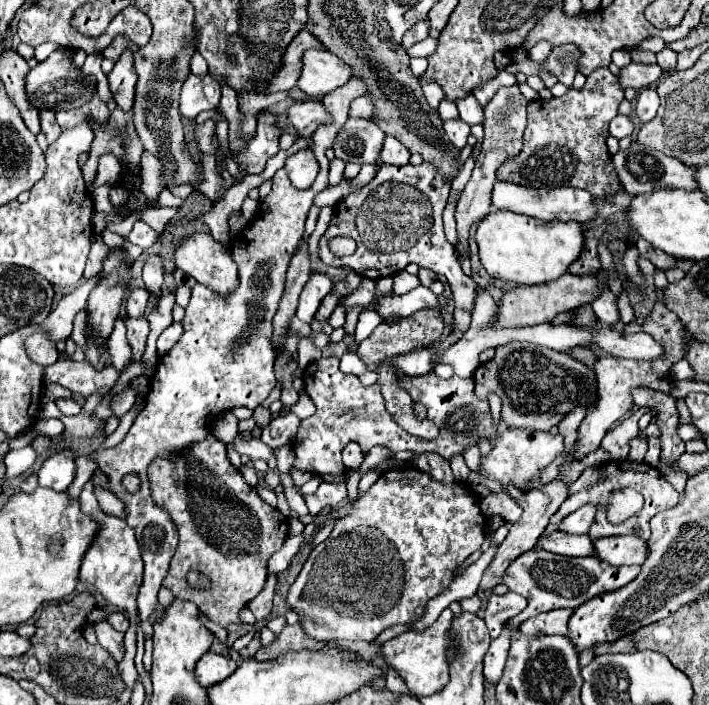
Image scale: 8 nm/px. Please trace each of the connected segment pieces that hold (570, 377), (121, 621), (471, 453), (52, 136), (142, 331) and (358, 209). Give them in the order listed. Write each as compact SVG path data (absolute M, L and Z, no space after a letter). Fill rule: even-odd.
M507 344L503 348L495 348L495 358L481 364L475 370L475 394L481 400L487 400L489 392L495 392L503 400L503 422L509 428L531 428L531 430L549 430L557 426L567 412L571 412L577 406L593 408L597 402L597 378L591 366L575 360L569 354L555 352L549 348L539 348L533 344Z
M113 612L107 620L109 620L109 624L111 624L115 630L119 630L119 632L125 632L125 630L127 630L127 626L129 626L127 616L125 616L125 614L121 614L121 612Z
M477 446L466 450L464 454L466 465L471 471L478 471L480 468L480 450Z
M41 110L39 116L41 116L41 130L45 132L49 144L55 142L59 138L59 132L61 132L59 124L55 122L55 112L53 110Z
M125 316L125 326L127 326L127 338L133 348L133 360L139 360L145 352L145 340L149 334L149 320L145 316Z
M381 164L375 178L369 184L365 184L359 192L349 194L333 208L335 212L329 222L329 228L319 240L319 258L327 266L347 266L369 280L393 276L395 272L401 272L407 264L415 262L421 268L429 268L435 274L445 276L453 292L455 306L471 314L477 300L477 284L473 282L473 278L463 274L461 264L455 256L455 248L447 242L443 234L441 214L447 204L449 190L451 184L443 184L443 176L439 176L435 168L431 168L431 164ZM341 234L357 242L355 254L337 258L329 252L329 238Z

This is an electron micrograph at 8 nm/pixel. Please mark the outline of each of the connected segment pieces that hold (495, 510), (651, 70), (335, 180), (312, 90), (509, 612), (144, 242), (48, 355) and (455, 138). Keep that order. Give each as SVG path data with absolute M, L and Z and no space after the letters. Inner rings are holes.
M489 494L481 500L481 508L487 516L499 514L503 516L509 524L513 524L515 520L519 520L523 510L515 504L515 500L509 494Z
M631 62L629 66L625 66L621 70L621 88L635 88L635 90L641 90L641 88L649 88L653 86L661 76L665 74L665 70L661 68L661 74L659 74L659 66L657 64L635 64Z
M333 158L329 162L329 184L339 184L341 182L343 168L345 168L345 162L339 160L339 158Z
M307 50L303 54L303 70L299 88L307 96L323 98L325 94L341 88L351 78L351 66L327 50Z
M507 592L503 596L491 594L485 608L485 624L489 628L491 638L499 636L503 624L515 614L519 614L525 606L527 606L527 600L523 596L517 596L515 592Z
M137 220L135 226L133 226L133 232L129 234L129 240L137 246L141 246L143 250L151 248L159 238L159 232L155 232L149 224L145 224L143 220Z
M43 332L43 334L31 334L27 340L25 340L25 350L27 350L27 356L35 362L35 364L41 364L41 366L51 366L57 362L59 358L59 352L55 348L55 344L51 344L53 340Z
M455 118L455 120L447 120L445 122L445 134L449 136L449 140L457 146L463 148L467 144L467 136L471 134L471 126L465 124L463 120Z

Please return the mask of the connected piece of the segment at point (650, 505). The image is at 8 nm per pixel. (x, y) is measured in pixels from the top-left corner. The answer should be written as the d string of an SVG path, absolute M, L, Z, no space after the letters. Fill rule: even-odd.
M611 460L611 462L605 462L605 464L599 464L599 472L601 472L599 482L597 482L593 488L581 490L581 492L573 494L571 498L567 498L565 504L551 516L550 524L559 523L565 518L565 514L571 514L575 512L577 508L585 506L585 504L595 504L595 506L597 506L597 513L588 533L591 540L628 534L635 534L635 536L639 536L639 538L643 538L643 540L649 540L649 536L651 536L649 520L651 520L655 514L659 514L659 512L663 512L663 510L667 510L667 508L673 508L673 506L679 502L679 498L681 498L681 496L671 488L671 484L667 484L667 480L663 480L663 476L659 474L657 468L653 468L653 466L649 466L649 464L643 464L643 462L630 460L615 462L615 460ZM615 484L617 484L617 488L635 488L637 492L641 492L641 494L645 496L645 506L643 506L643 510L635 516L635 520L627 520L625 524L619 524L619 526L613 526L613 524L607 520L607 496L613 492Z

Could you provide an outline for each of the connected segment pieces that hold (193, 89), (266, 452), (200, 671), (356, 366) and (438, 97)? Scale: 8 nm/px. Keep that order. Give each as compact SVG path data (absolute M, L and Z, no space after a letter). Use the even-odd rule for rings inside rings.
M191 74L181 90L181 114L185 118L195 118L203 110L215 110L221 100L221 86L209 74L195 76Z
M239 436L233 438L231 446L239 452L239 454L247 454L251 460L267 460L267 464L270 469L276 469L277 462L276 458L273 458L273 450L269 446L265 446L259 438L249 438L249 440L243 440Z
M207 652L197 668L195 668L195 676L199 680L199 684L203 684L203 688L209 688L217 682L223 682L227 676L231 676L237 668L237 662L233 662L231 658L225 658L221 654L215 652Z
M353 352L341 356L339 368L341 368L341 372L345 372L345 374L355 374L355 376L359 376L359 374L363 374L363 372L367 370L367 366L365 366L365 364L359 360L359 356L353 354Z
M423 82L423 92L425 92L427 102L429 102L433 108L437 108L439 102L445 98L445 92L443 92L437 84L425 84L425 82Z

